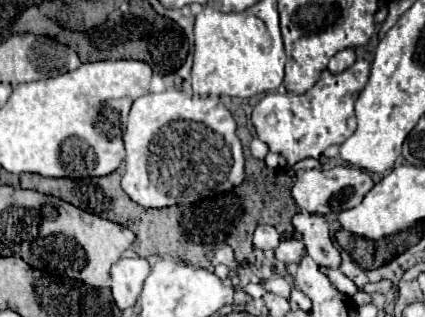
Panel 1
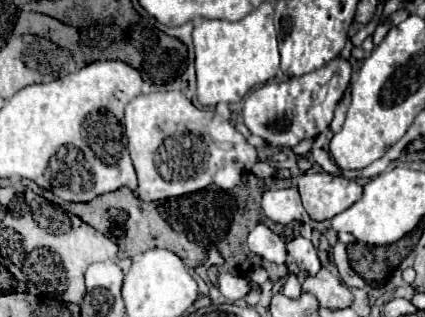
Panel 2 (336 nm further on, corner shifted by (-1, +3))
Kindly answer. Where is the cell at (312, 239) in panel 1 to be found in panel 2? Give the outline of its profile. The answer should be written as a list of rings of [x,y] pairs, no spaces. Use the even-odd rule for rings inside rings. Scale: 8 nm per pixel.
[[[295,186],[285,188],[285,190],[265,192],[261,208],[273,222],[279,222],[279,224],[309,222],[311,220],[301,204],[301,198],[299,198],[299,192]]]

